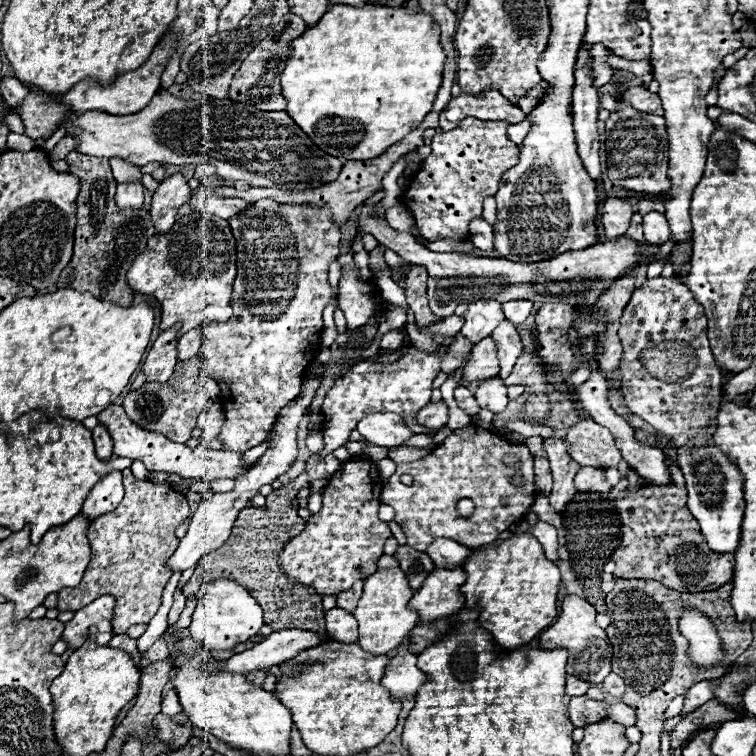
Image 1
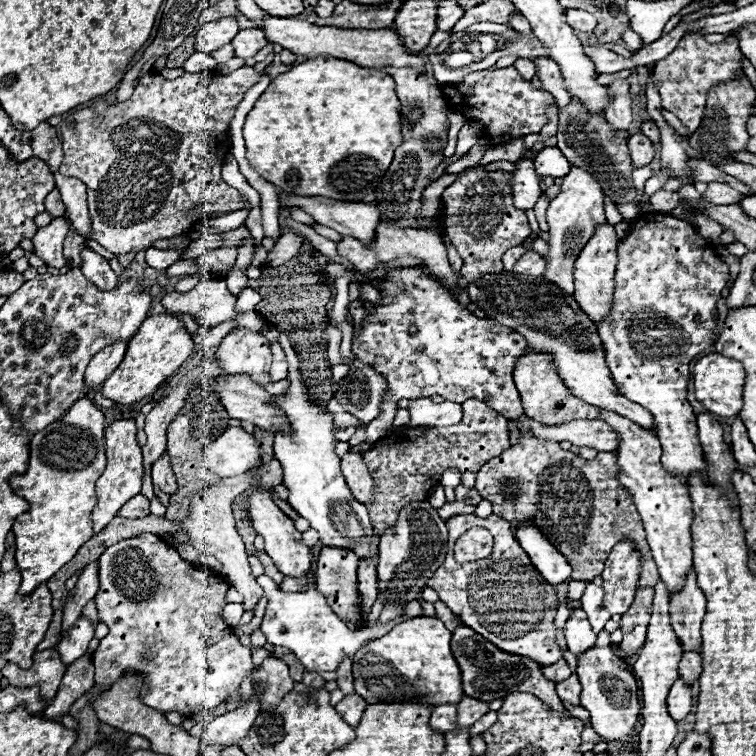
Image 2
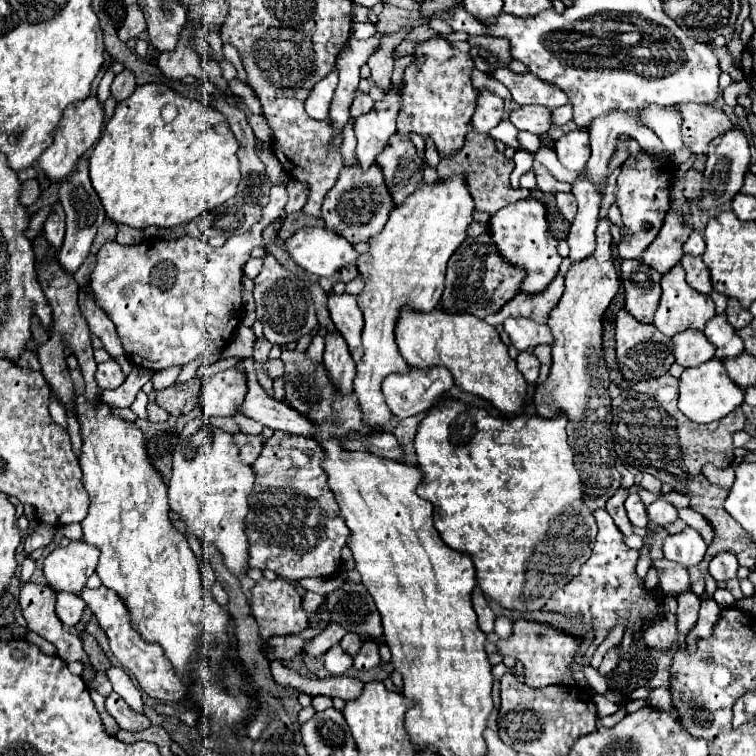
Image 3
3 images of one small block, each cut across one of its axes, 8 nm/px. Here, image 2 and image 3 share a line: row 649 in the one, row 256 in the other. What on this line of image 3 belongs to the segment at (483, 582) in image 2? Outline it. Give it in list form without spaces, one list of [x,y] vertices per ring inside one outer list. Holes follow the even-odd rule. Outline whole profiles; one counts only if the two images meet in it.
[[[528,198],[528,200],[516,202],[514,206],[506,206],[506,208],[498,210],[494,214],[494,218],[490,218],[490,236],[492,236],[492,242],[498,250],[498,254],[502,256],[502,260],[512,266],[518,266],[526,272],[526,278],[520,286],[522,294],[540,294],[556,278],[562,258],[556,252],[558,240],[550,238],[550,234],[548,234],[546,208],[542,206],[542,202]]]

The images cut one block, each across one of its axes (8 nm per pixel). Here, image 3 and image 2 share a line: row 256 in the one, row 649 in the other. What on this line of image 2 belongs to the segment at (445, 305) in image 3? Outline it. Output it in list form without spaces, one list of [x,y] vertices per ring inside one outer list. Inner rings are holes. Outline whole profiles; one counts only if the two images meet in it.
[[[458,626],[452,632],[452,654],[460,666],[464,696],[492,702],[504,698],[510,692],[530,692],[542,698],[542,702],[546,702],[554,712],[570,716],[570,712],[560,704],[560,698],[556,696],[554,682],[542,676],[538,662],[534,662],[532,658],[518,658],[516,654],[506,654],[468,626]]]

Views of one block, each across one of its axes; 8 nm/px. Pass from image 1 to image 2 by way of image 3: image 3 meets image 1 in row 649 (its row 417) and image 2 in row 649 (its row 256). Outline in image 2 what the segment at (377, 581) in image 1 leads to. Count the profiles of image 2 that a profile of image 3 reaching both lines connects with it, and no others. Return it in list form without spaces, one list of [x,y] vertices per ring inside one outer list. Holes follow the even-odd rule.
[[[418,616],[394,626],[386,636],[368,642],[358,650],[358,654],[354,654],[352,674],[354,674],[356,692],[368,704],[408,702],[408,700],[418,700],[432,706],[458,704],[464,698],[464,694],[462,694],[462,682],[460,682],[460,668],[454,656],[450,654],[450,638],[452,638],[452,632],[444,626],[444,622],[430,616]]]

